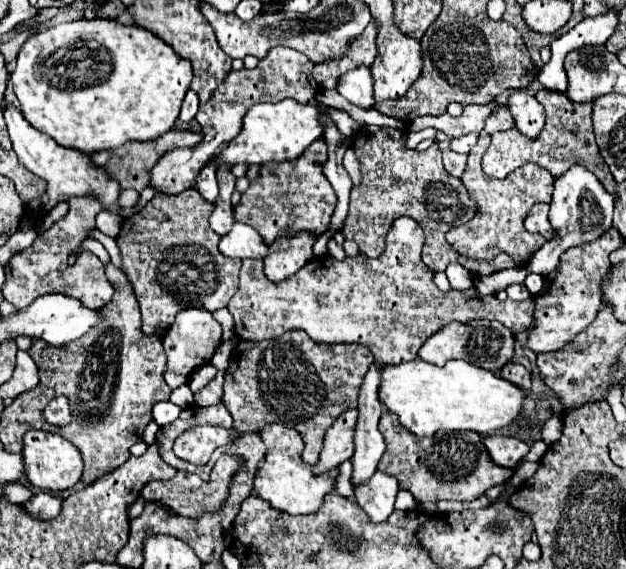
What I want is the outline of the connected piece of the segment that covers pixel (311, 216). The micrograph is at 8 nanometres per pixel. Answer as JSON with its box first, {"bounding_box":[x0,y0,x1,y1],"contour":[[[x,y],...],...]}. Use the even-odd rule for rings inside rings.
{"bounding_box":[234,137,336,245],"contour":[[[320,137],[298,159],[290,163],[262,165],[260,175],[250,183],[246,193],[242,193],[242,201],[234,211],[234,219],[252,225],[268,245],[284,233],[312,231],[318,235],[326,231],[336,207],[336,193],[324,175],[326,161],[328,145]]]}

